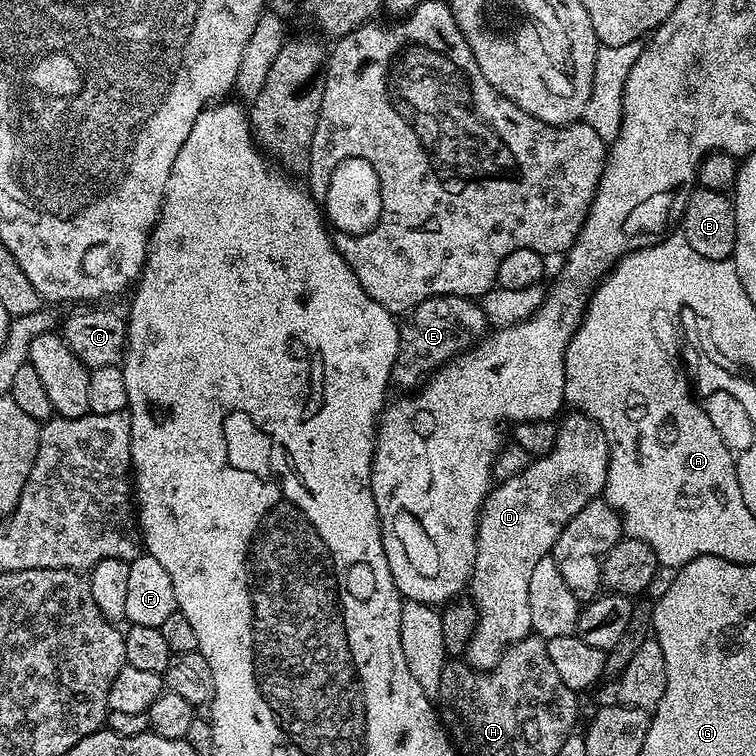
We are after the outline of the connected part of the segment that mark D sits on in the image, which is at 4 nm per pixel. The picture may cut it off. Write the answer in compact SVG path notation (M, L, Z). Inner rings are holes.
M583 414L565 415L559 421L557 438L547 455L533 459L529 468L509 478L505 484L497 483L484 499L480 520L476 523L476 557L472 563L470 595L476 604L479 623L469 638L466 663L469 668L487 670L500 661L509 644L526 638L532 632L530 622L530 570L543 556L549 555L558 542L558 534L586 506L597 499L606 486L608 473L608 443L602 430L590 417Z

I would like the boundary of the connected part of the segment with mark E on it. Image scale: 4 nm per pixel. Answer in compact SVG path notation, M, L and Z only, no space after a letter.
M431 296L414 305L399 321L398 358L392 367L392 380L408 388L419 376L429 374L471 348L485 335L490 321L475 299L466 296Z

